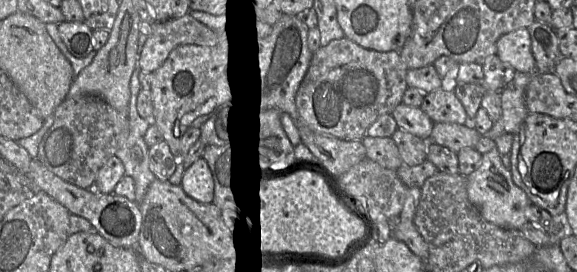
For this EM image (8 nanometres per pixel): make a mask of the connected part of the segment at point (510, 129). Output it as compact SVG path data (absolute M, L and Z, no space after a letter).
M506 86L500 91L502 113L486 134L490 139L495 140L504 133L515 134L518 131L522 122L529 115L525 103L525 89L526 87Z

